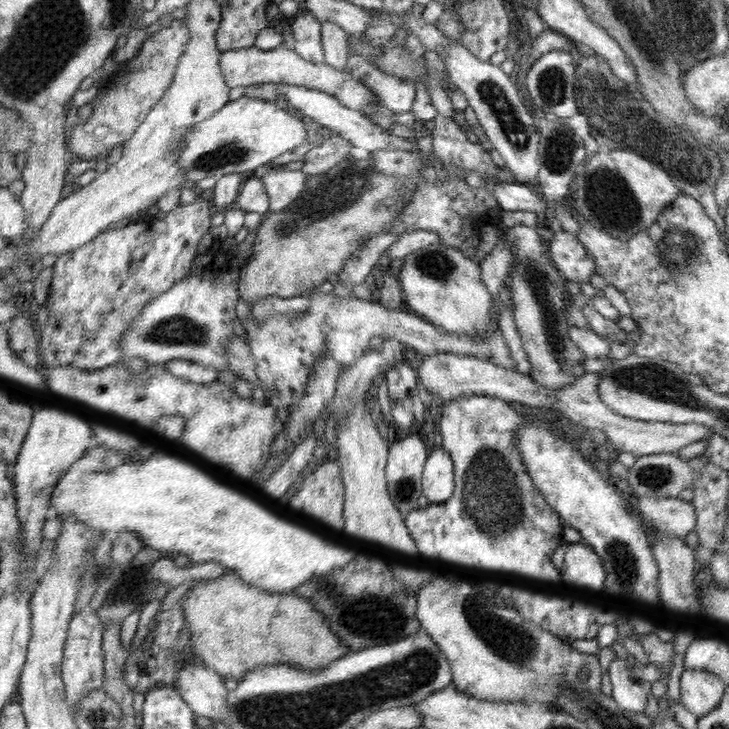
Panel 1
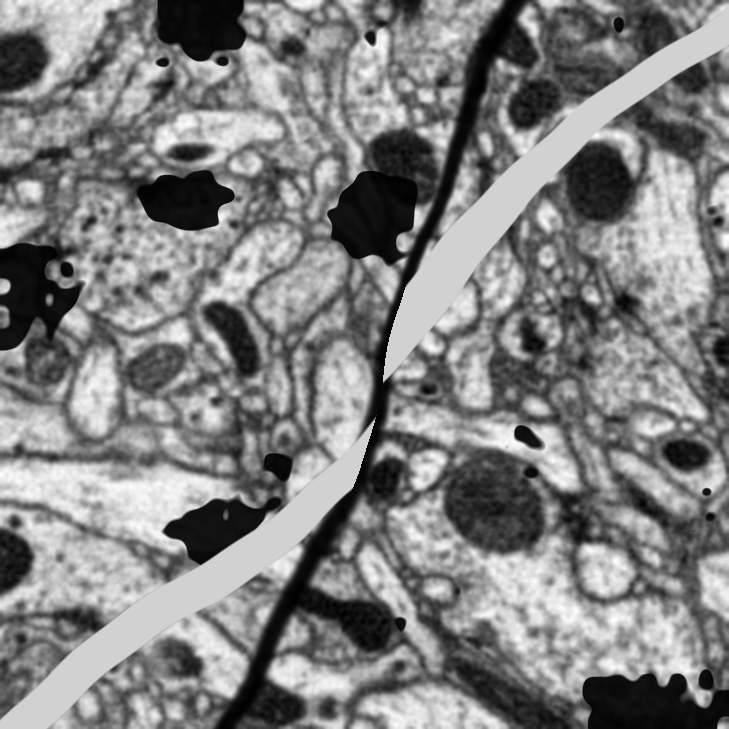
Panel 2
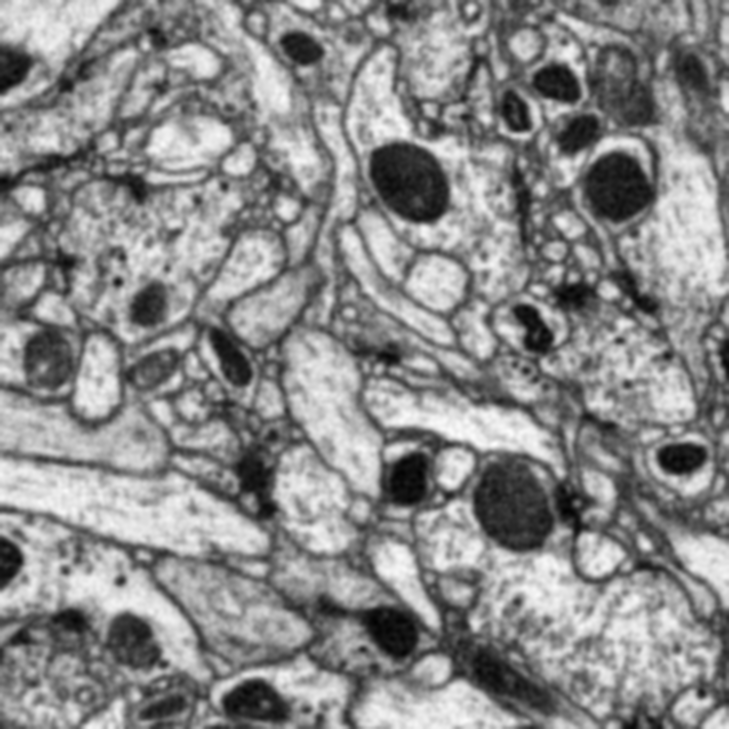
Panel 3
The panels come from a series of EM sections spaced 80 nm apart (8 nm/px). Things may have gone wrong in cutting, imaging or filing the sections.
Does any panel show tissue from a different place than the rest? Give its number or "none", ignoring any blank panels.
none

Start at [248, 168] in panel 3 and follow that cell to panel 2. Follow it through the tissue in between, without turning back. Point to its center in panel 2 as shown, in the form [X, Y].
[250, 163]

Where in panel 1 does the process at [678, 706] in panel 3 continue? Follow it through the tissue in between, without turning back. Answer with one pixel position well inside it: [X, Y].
[712, 655]

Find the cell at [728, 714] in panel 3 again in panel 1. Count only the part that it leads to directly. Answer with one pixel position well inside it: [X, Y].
[700, 692]

